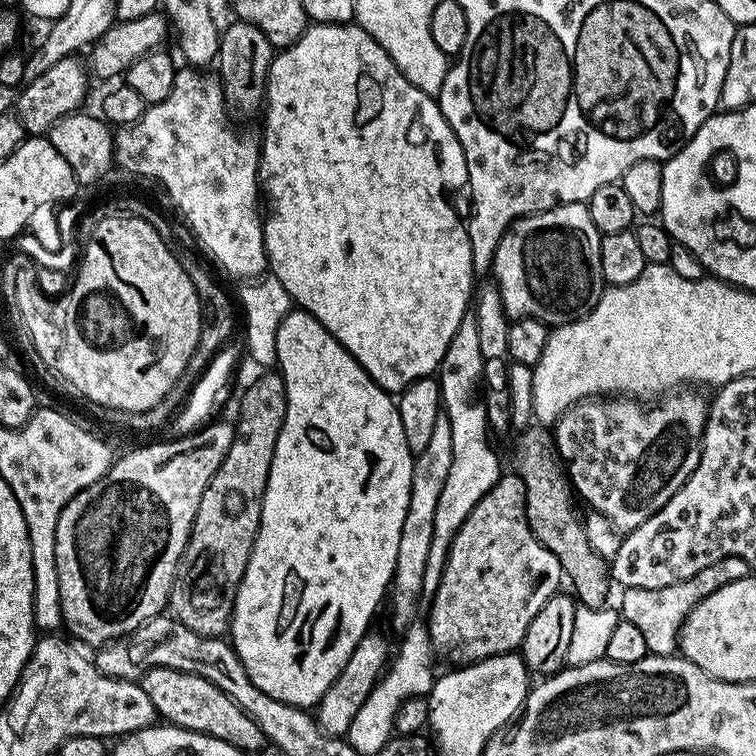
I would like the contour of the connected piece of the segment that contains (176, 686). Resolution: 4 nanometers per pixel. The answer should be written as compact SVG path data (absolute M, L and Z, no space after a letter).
M155 668L144 673L139 686L153 702L156 715L161 721L177 728L213 736L222 742L230 742L230 746L242 750L245 754L252 754L260 747L265 747L262 730L253 722L250 714L246 714L242 706L234 702L234 698L222 694L222 690L214 686L214 682L206 682L206 678L198 678L182 670Z

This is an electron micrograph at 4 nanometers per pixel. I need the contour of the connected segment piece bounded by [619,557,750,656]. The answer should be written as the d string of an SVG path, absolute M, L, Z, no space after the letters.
M722 558L691 580L684 580L680 584L666 586L664 589L627 589L623 593L625 596L620 600L619 611L623 619L634 622L634 626L638 626L639 632L646 637L646 646L651 655L670 656L677 651L684 624L687 623L688 616L693 610L722 586L730 582L738 582L749 575L748 563L742 558Z

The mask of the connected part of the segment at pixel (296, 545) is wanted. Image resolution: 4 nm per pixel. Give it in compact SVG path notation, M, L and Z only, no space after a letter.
M293 310L284 319L282 326L278 326L276 364L279 375L284 378L286 418L282 422L278 442L274 446L274 458L270 462L270 474L260 515L260 529L234 602L230 643L238 654L250 682L254 682L258 690L262 690L270 698L292 704L295 708L308 710L319 705L326 690L330 690L330 686L346 666L350 654L354 654L358 642L364 633L369 631L371 624L368 623L371 622L380 599L383 601L389 591L395 574L403 520L410 506L414 453L406 446L406 434L402 434L402 418L397 401L373 382L364 367L325 330L322 322L318 322L310 313Z

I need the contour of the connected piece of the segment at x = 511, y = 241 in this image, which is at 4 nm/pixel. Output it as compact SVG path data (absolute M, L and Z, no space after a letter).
M587 203L557 204L545 212L536 212L515 220L508 227L508 233L500 239L500 245L492 259L495 287L500 290L502 306L509 321L540 320L549 326L573 324L598 306L606 287L602 278L602 250L600 232L590 218Z

